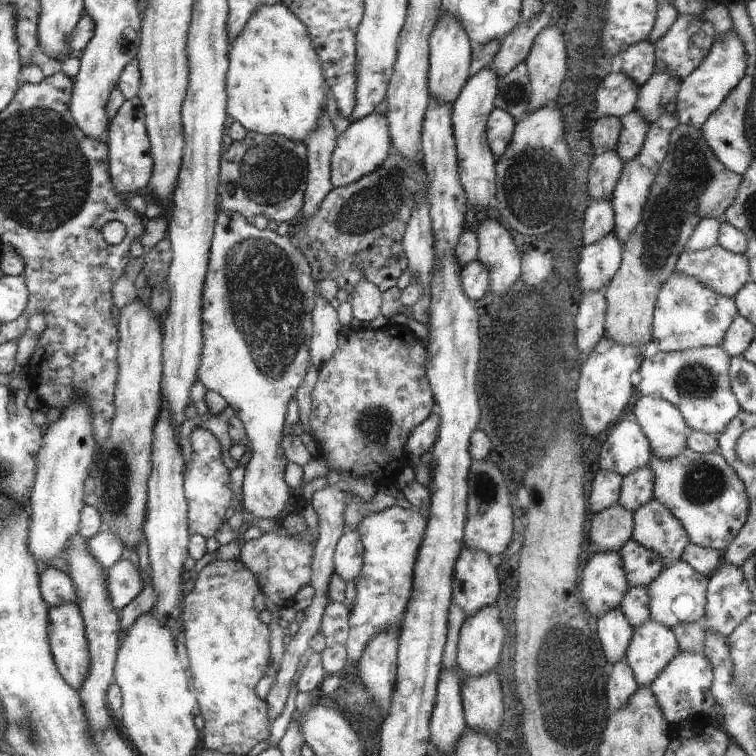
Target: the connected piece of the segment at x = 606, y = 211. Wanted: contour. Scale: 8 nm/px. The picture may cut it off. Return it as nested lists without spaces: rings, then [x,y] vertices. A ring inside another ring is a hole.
[[[607,199],[591,200],[584,213],[584,246],[608,236],[615,227],[613,206]]]

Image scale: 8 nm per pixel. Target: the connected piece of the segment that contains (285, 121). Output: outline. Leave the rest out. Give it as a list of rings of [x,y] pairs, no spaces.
[[[282,3],[262,5],[253,10],[244,28],[230,42],[226,73],[226,112],[247,131],[263,135],[282,135],[294,142],[303,142],[318,126],[318,117],[326,111],[328,87],[324,71],[308,29],[304,23]]]

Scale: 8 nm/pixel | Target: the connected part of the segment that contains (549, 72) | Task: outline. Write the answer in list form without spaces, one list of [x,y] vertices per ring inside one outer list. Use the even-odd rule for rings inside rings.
[[[548,24],[536,35],[525,63],[531,84],[527,113],[554,104],[566,74],[564,37],[556,25]]]

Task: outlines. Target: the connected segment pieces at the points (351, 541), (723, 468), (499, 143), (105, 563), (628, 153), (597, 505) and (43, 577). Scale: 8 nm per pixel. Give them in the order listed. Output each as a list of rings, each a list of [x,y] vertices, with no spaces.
[[[356,529],[343,534],[333,552],[333,565],[336,574],[344,582],[352,582],[360,574],[363,565],[363,546]]]
[[[686,446],[675,457],[665,459],[651,455],[647,464],[653,474],[654,499],[664,505],[680,521],[689,535],[690,543],[725,552],[740,532],[748,516],[748,495],[734,469],[718,452],[700,454]]]
[[[495,107],[487,122],[487,139],[492,154],[499,158],[512,140],[516,119],[505,110]]]
[[[113,530],[98,533],[88,540],[87,545],[92,556],[103,566],[104,572],[124,556],[122,539]]]
[[[635,110],[620,120],[622,130],[615,151],[624,166],[624,163],[633,161],[642,150],[649,124]]]
[[[599,470],[592,481],[588,510],[591,515],[618,504],[623,478],[617,473]]]
[[[48,567],[39,574],[42,598],[49,607],[64,603],[77,604],[77,590],[72,579],[55,567]]]

